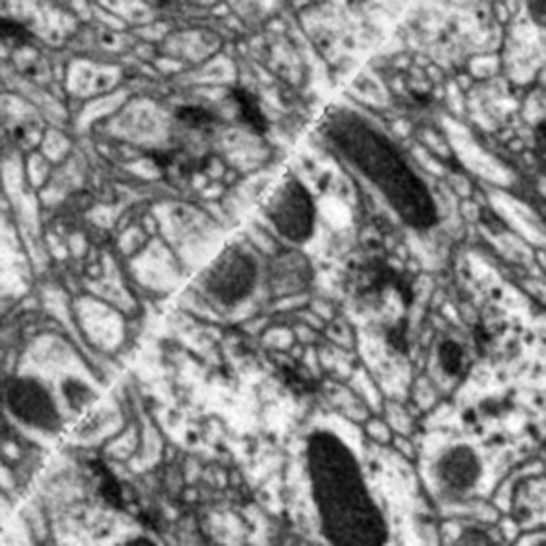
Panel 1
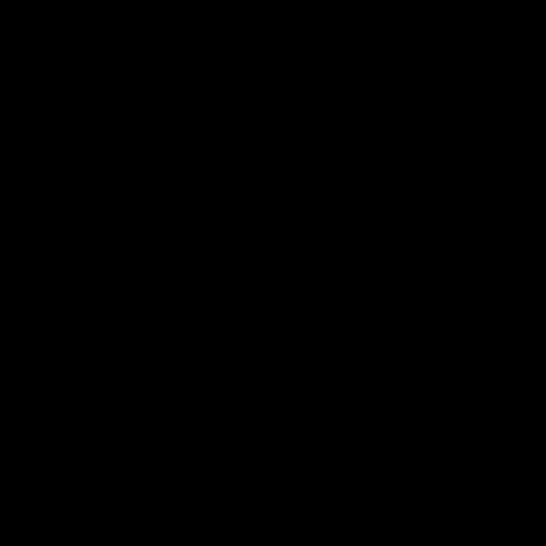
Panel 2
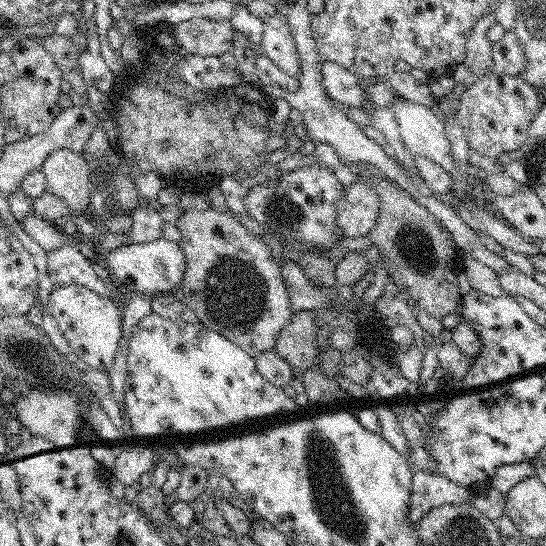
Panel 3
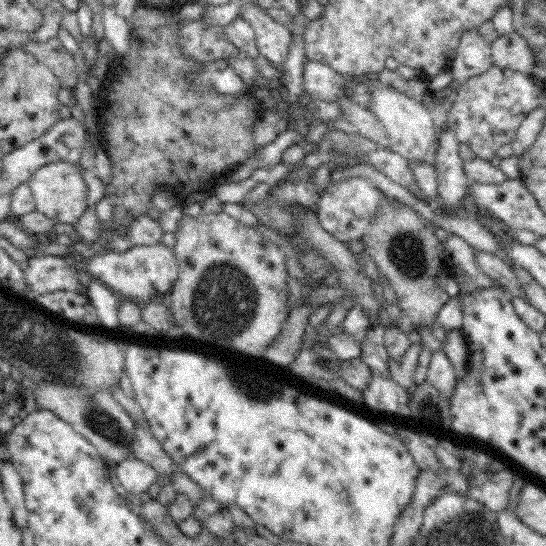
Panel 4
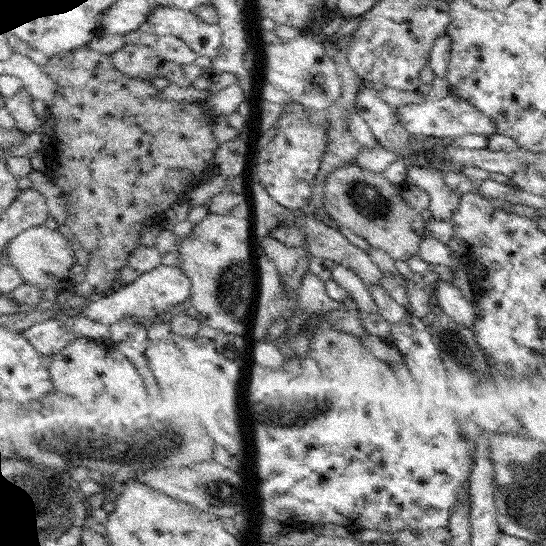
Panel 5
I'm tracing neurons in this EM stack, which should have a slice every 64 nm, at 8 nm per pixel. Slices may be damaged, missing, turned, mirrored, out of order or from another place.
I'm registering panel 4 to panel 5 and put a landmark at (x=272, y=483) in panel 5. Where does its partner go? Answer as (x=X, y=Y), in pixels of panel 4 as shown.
(x=220, y=464)

